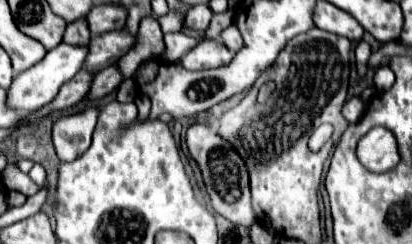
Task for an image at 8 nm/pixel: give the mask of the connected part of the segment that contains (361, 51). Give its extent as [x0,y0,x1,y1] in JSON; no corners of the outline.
[355,40,371,76]

